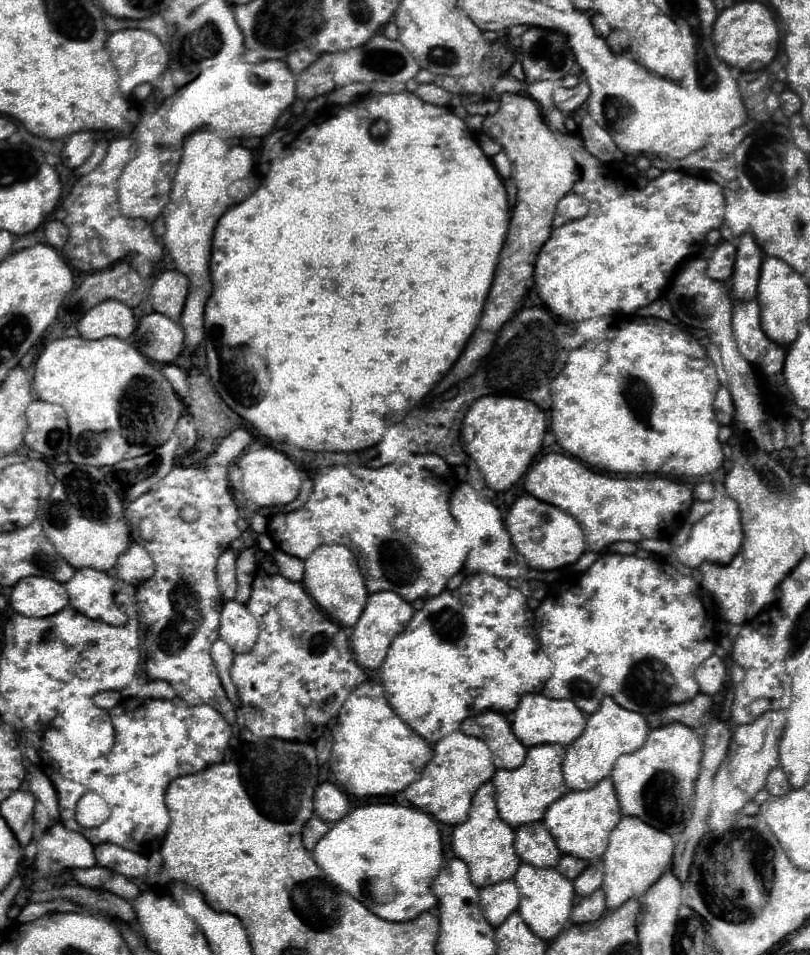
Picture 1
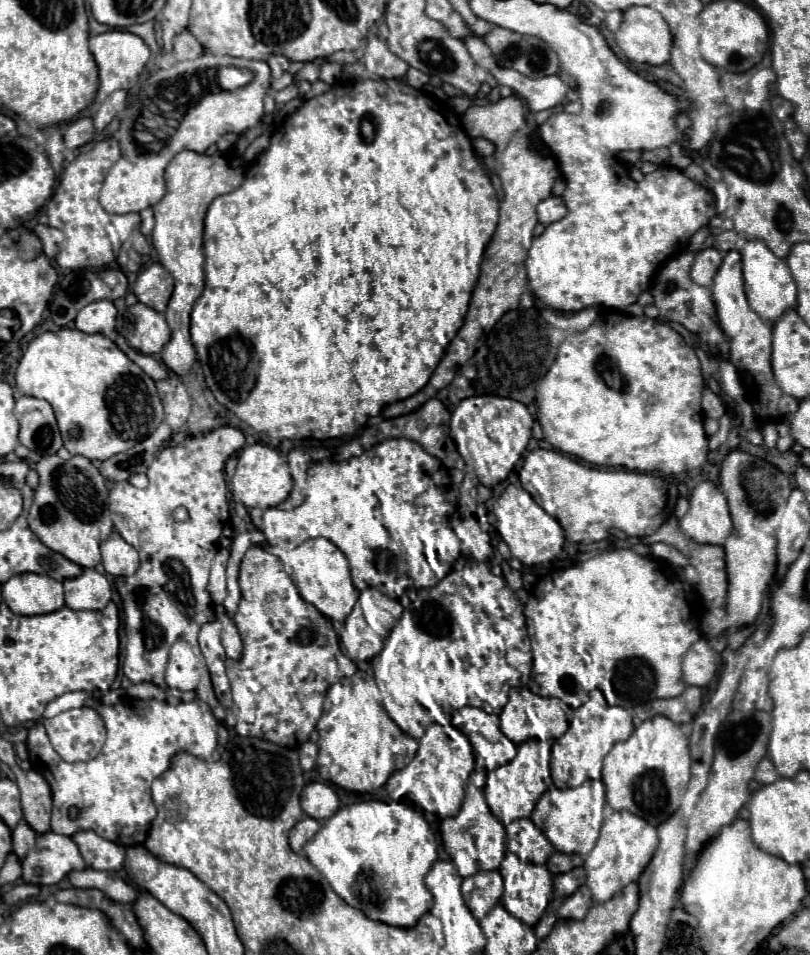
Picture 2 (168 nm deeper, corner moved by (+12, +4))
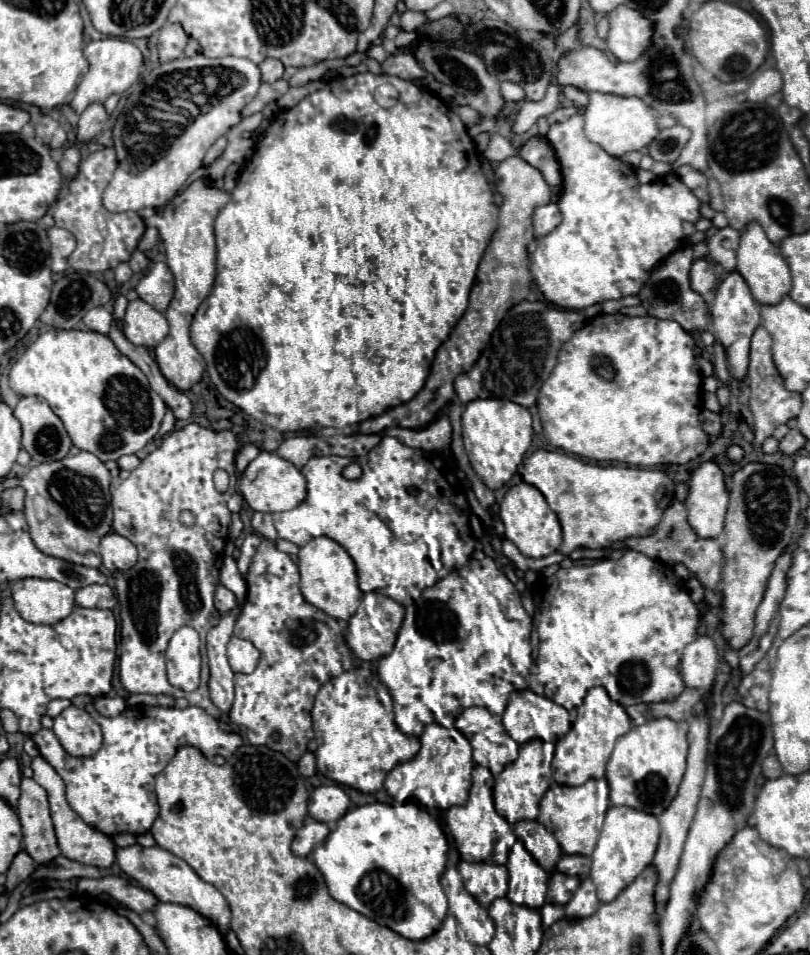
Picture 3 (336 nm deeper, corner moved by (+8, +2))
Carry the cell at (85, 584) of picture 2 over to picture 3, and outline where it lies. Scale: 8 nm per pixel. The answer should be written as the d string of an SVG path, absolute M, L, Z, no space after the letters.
M88 585L76 591L76 603L80 607L112 609L116 605L116 595L110 585Z

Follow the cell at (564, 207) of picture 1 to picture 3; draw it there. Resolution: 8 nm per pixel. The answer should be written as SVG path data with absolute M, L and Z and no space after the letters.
M548 203L548 205L534 209L534 213L532 213L534 237L540 239L540 237L548 235L550 231L554 231L560 225L560 221L562 221L562 215L554 203Z

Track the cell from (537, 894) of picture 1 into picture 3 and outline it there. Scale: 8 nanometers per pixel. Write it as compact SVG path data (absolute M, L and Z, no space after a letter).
M516 841L508 857L508 899L516 905L540 909L546 903L548 873L530 857L522 841Z

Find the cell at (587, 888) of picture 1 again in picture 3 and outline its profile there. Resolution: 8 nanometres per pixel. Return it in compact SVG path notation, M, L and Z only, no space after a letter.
M554 871L550 875L550 885L548 885L546 901L548 903L566 905L566 901L570 901L570 897L574 895L574 889L578 889L578 885L580 885L578 877L566 877L564 873Z

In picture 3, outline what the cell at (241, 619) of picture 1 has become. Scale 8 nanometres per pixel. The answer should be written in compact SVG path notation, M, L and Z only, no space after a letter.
M232 637L228 643L228 661L230 667L234 669L234 673L252 673L258 665L260 653L258 649L244 639Z

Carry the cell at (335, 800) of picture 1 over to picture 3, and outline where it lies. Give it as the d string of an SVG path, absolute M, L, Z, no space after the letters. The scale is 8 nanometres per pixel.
M339 784L322 785L312 791L308 801L308 813L312 819L322 823L338 821L348 811L350 797L340 789Z

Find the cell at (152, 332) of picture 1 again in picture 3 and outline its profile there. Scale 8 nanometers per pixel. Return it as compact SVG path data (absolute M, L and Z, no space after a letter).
M134 299L126 307L122 329L130 343L156 347L168 335L168 321L162 313L146 305L142 299Z

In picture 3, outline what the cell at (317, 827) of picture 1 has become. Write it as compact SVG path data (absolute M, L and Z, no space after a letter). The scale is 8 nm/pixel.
M308 821L302 825L302 829L296 833L294 843L292 843L292 853L298 857L308 857L314 847L318 847L326 837L330 829L326 823L320 821Z

